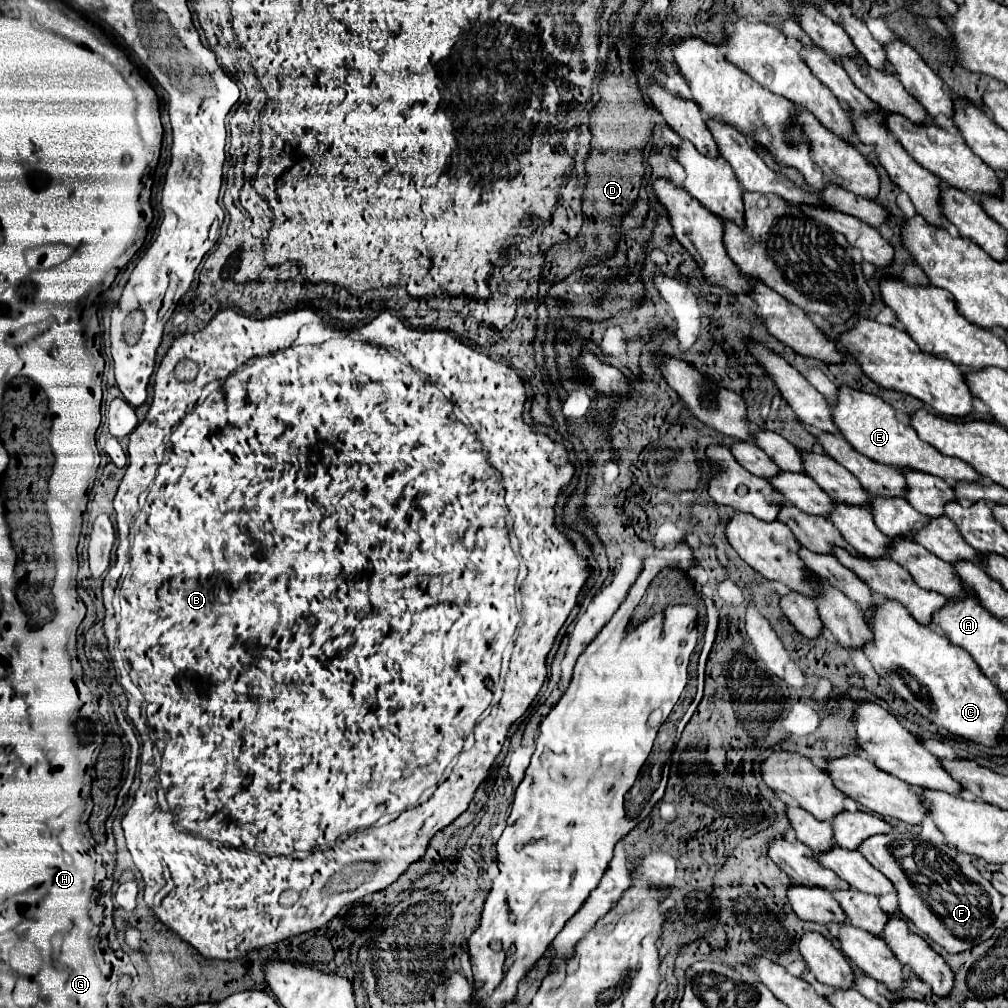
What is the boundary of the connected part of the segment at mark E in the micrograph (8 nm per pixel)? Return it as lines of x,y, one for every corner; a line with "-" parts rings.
843,386
839,388
837,402
831,406
831,410
833,410
833,420
841,430
843,438
857,452
865,454
867,458
879,464
887,464
893,468
909,468
909,470
939,476
943,480
953,480
953,482
981,482
981,474
973,466
969,466
959,458
939,454
939,450
923,442
911,426
905,426
903,422
899,422
897,412
889,404
885,404
879,396
857,392
853,388

